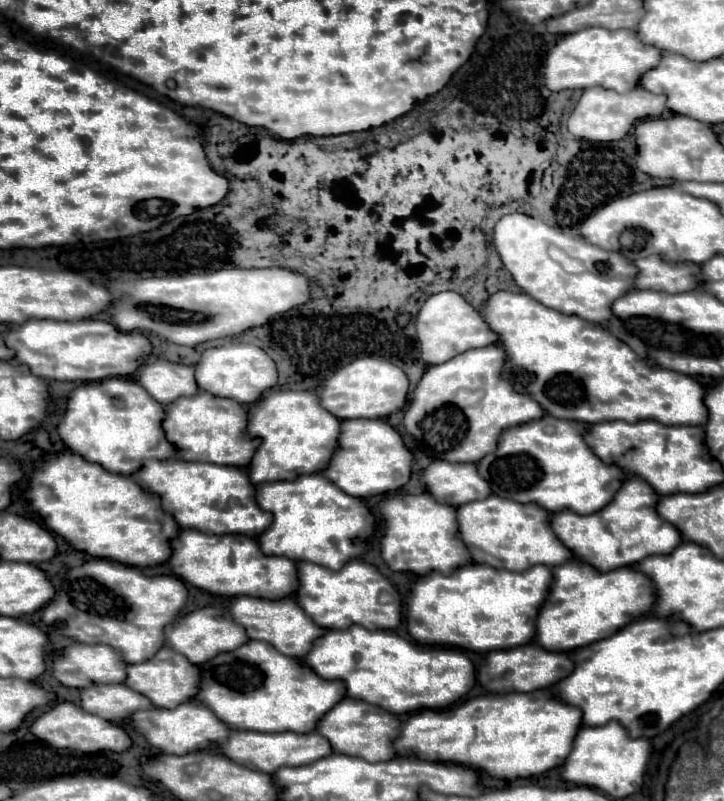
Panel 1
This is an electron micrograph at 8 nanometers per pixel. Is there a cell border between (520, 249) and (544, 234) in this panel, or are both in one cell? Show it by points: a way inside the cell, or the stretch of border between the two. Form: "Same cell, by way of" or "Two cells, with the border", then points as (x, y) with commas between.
Same cell, by way of (529, 239)

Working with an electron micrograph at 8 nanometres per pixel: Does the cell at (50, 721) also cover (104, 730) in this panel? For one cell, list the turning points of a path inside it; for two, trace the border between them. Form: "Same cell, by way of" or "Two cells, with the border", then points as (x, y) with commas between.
Same cell, by way of (87, 722), (100, 734)

